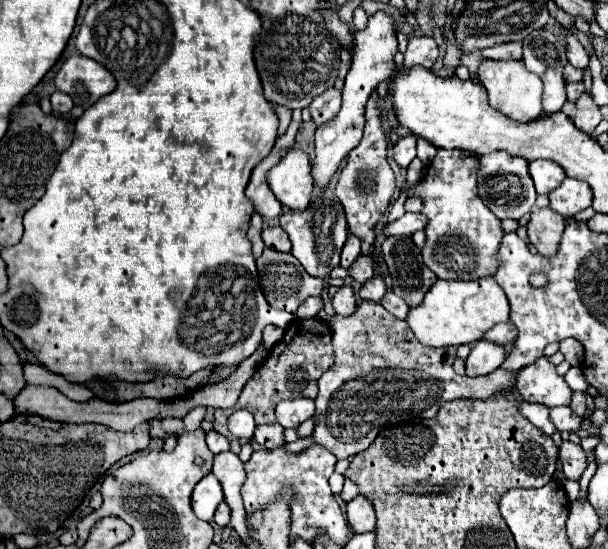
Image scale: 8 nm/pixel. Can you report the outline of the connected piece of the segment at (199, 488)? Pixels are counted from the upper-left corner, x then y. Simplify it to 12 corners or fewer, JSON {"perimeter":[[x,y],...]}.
{"perimeter":[[213,474],[193,490],[193,512],[211,522],[223,502],[223,490]]}

